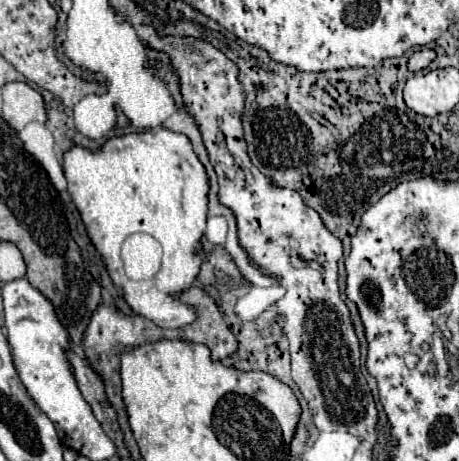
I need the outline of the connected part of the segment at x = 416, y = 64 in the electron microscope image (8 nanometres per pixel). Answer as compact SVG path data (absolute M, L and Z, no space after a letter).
M421 48L421 50L417 50L411 58L409 58L409 70L423 70L423 68L427 68L431 62L433 62L433 58L435 58L437 54L435 54L435 50L429 50L429 48Z

